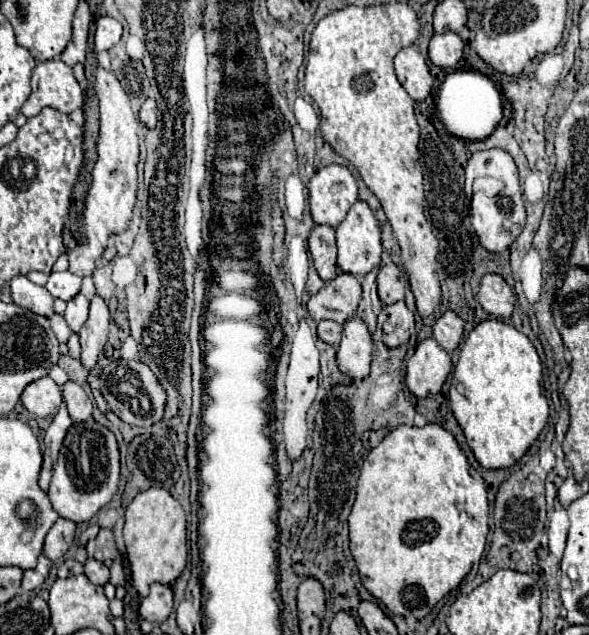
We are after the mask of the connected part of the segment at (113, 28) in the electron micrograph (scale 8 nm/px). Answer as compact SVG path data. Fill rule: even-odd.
M101 16L101 18L97 20L95 50L97 50L97 52L103 52L103 50L113 48L113 46L121 40L121 34L123 34L123 26L121 26L115 18Z

